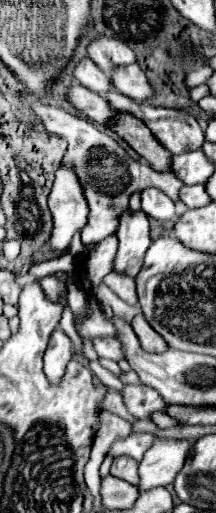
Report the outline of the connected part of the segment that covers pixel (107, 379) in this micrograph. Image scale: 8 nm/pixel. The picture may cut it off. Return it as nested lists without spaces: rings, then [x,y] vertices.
[[[97,360],[89,361],[89,368],[102,384],[110,388],[114,388],[122,394],[122,390],[124,390],[123,383],[110,371],[102,368]]]

